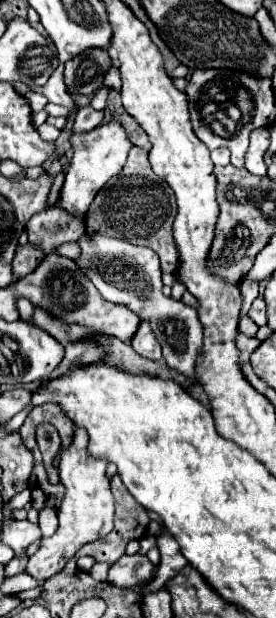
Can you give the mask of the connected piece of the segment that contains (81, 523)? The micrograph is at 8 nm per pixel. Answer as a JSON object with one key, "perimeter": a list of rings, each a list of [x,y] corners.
{"perimeter":[[[76,429],[72,445],[66,451],[62,451],[58,469],[60,469],[60,479],[66,487],[66,495],[58,509],[60,527],[52,537],[42,539],[40,549],[28,559],[28,565],[26,565],[26,571],[42,581],[62,571],[66,561],[82,545],[108,535],[114,527],[112,523],[114,521],[114,497],[110,493],[110,481],[106,477],[106,461],[88,457],[86,445],[88,445],[88,435],[84,433],[84,429]]]}

